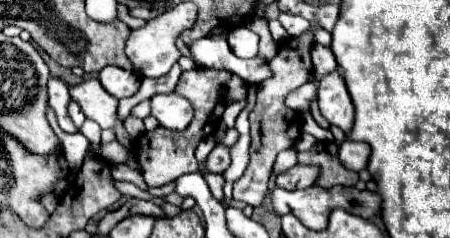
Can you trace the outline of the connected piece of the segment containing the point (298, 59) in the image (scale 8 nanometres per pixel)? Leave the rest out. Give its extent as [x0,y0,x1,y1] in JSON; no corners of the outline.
[234,35,314,207]

